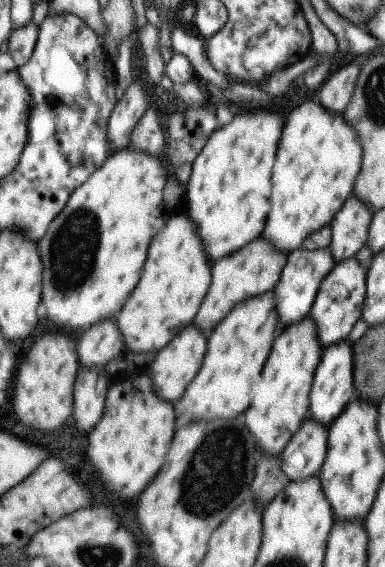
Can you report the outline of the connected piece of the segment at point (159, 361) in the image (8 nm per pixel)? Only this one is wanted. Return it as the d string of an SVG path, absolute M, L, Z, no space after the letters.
M190 325L189 329L181 332L165 349L158 352L151 364L149 374L155 377L155 389L159 389L159 397L167 397L167 401L177 401L183 397L185 389L190 387L191 381L199 375L203 367L203 357L207 357L207 332L199 331L199 325Z

